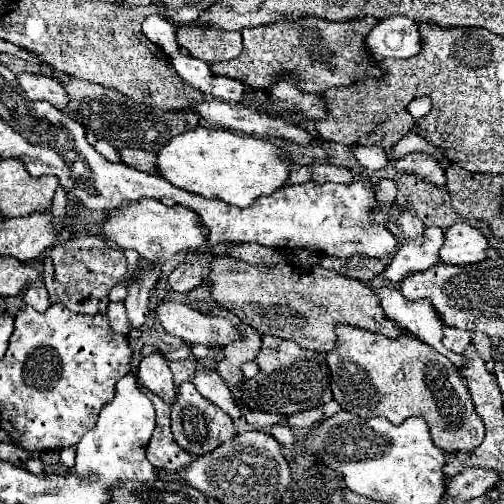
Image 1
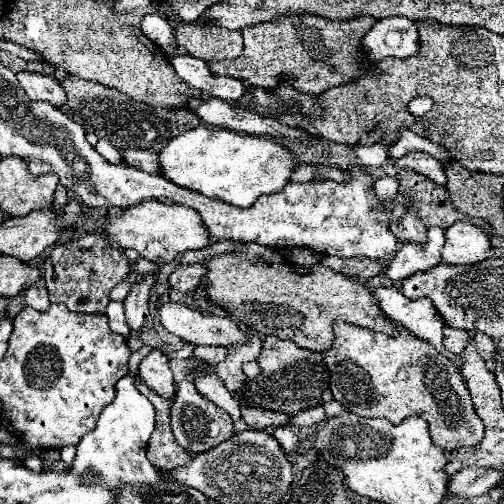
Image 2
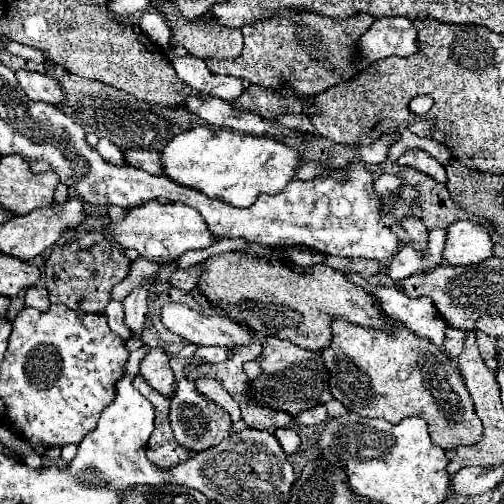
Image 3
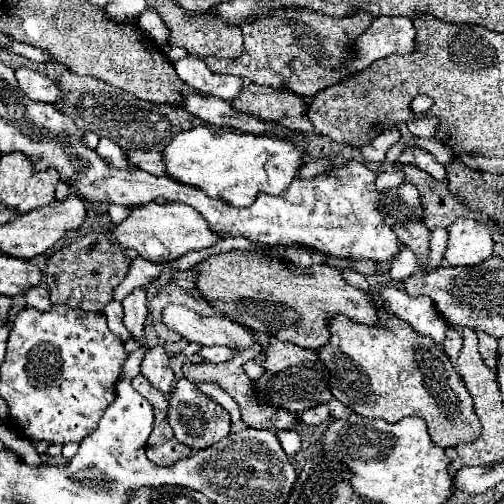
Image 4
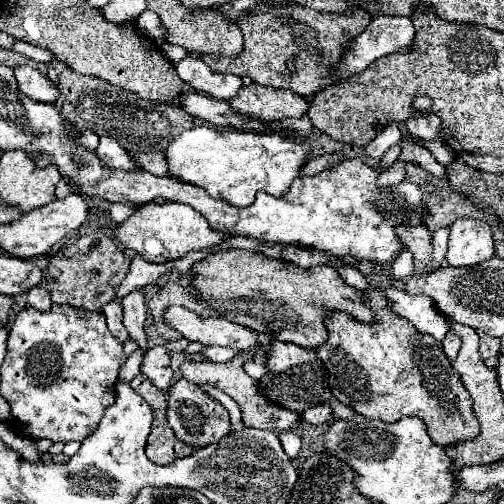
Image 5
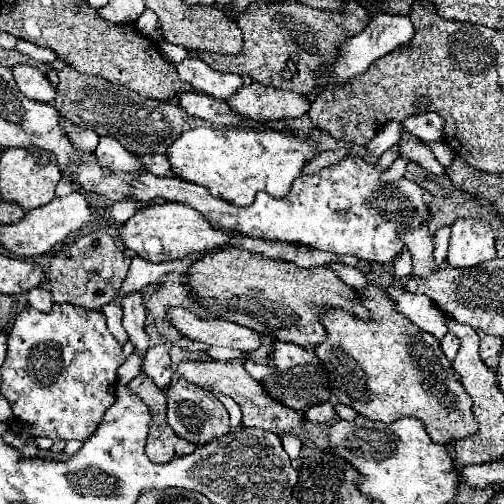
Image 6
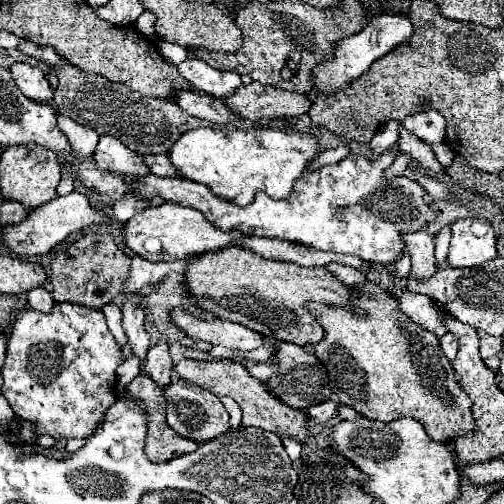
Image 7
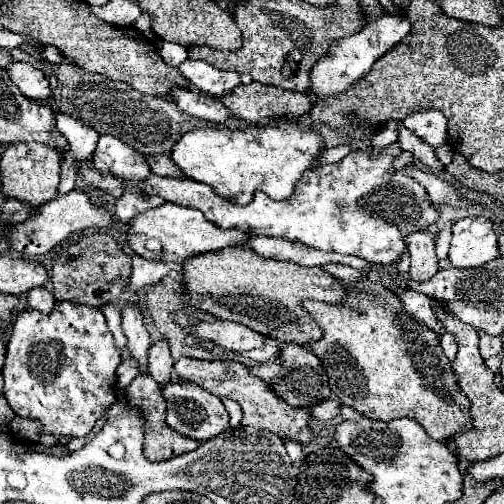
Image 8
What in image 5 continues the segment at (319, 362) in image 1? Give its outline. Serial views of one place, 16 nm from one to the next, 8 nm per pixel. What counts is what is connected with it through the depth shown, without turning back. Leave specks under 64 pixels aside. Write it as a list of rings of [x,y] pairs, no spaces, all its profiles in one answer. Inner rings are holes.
[[[272,340],[266,366],[272,370],[272,374],[264,376],[258,384],[260,384],[262,392],[272,402],[278,402],[278,404],[282,404],[290,410],[296,410],[296,412],[304,412],[316,404],[328,402],[332,396],[330,388],[328,388],[324,364],[320,362],[320,358],[316,356],[316,352],[312,348],[300,348],[300,346],[290,344],[290,342]]]

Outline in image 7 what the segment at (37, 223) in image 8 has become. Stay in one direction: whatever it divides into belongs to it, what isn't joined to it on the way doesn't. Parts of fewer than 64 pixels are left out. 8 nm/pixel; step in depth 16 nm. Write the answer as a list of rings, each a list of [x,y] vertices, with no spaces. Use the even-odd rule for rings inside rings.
[[[74,190],[66,196],[56,196],[48,204],[36,208],[36,212],[32,210],[28,220],[24,220],[20,224],[14,224],[14,226],[4,226],[2,228],[2,240],[8,244],[8,248],[12,252],[26,254],[26,256],[38,256],[38,254],[50,252],[70,232],[78,232],[86,226],[108,226],[108,224],[110,224],[110,216],[104,210],[94,208],[88,202],[86,194],[80,194],[80,192]]]

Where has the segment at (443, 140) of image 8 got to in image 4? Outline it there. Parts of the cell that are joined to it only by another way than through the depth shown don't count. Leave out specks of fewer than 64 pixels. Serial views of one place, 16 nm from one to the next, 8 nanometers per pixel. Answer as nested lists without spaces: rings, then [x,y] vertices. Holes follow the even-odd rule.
[[[420,116],[420,118],[408,120],[406,126],[408,126],[408,130],[410,130],[414,136],[434,140],[434,136],[436,136],[436,132],[438,132],[438,126],[440,126],[440,120],[438,120],[436,116]]]

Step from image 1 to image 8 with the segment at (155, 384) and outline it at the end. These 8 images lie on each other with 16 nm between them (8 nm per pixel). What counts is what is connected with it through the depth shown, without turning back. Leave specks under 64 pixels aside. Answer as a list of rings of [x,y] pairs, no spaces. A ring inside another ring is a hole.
[[[158,340],[152,344],[150,352],[148,352],[148,372],[150,376],[160,384],[168,384],[168,380],[172,380],[172,366],[174,366],[174,358],[170,354],[170,344],[166,340]]]

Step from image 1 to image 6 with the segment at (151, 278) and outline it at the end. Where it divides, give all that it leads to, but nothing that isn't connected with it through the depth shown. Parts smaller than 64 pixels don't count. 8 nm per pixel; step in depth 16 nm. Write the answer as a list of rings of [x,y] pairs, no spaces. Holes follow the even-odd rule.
[[[138,292],[130,294],[124,298],[122,302],[122,310],[124,310],[124,318],[122,318],[122,326],[128,334],[128,340],[134,346],[134,352],[140,354],[140,358],[146,356],[148,350],[148,334],[144,330],[144,306],[142,306],[142,296]]]

